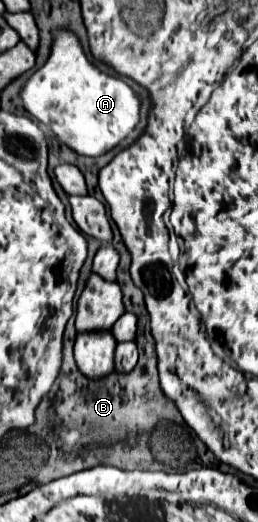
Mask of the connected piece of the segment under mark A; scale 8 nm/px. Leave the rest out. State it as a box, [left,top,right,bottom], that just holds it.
[20,32,140,156]

